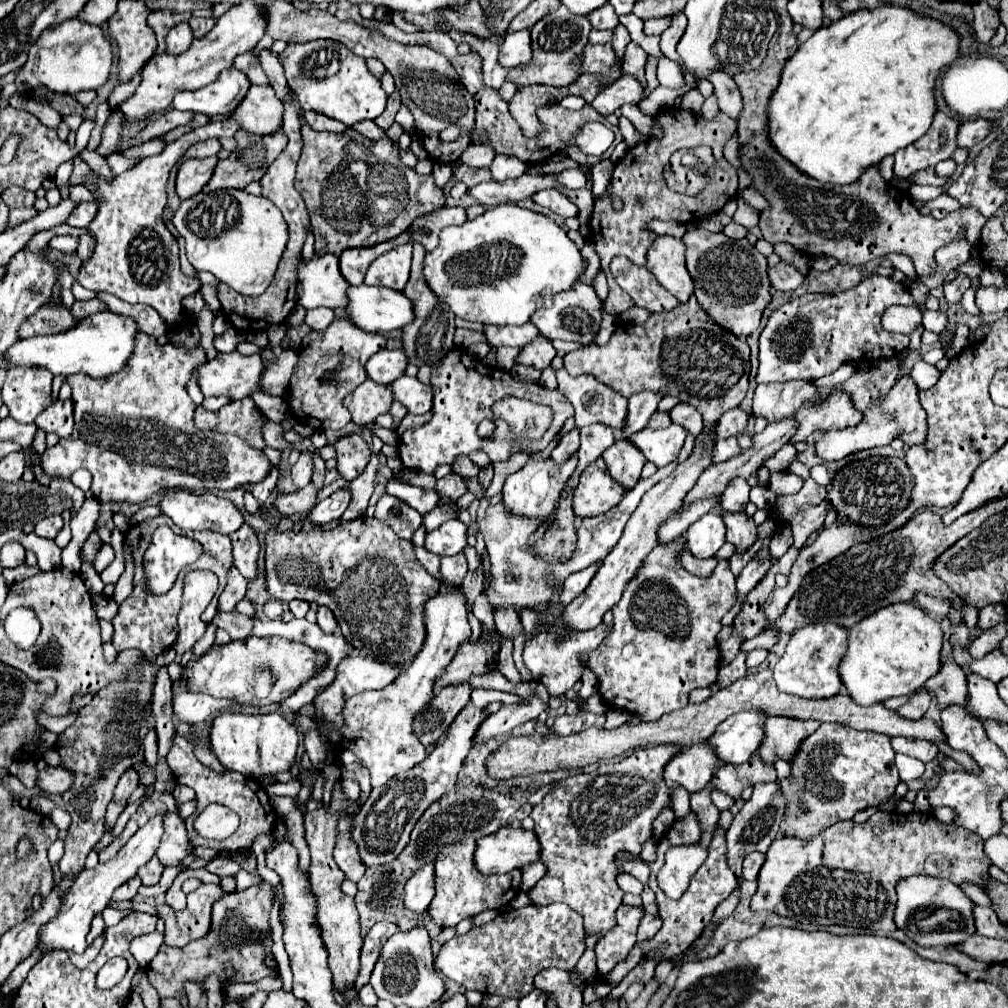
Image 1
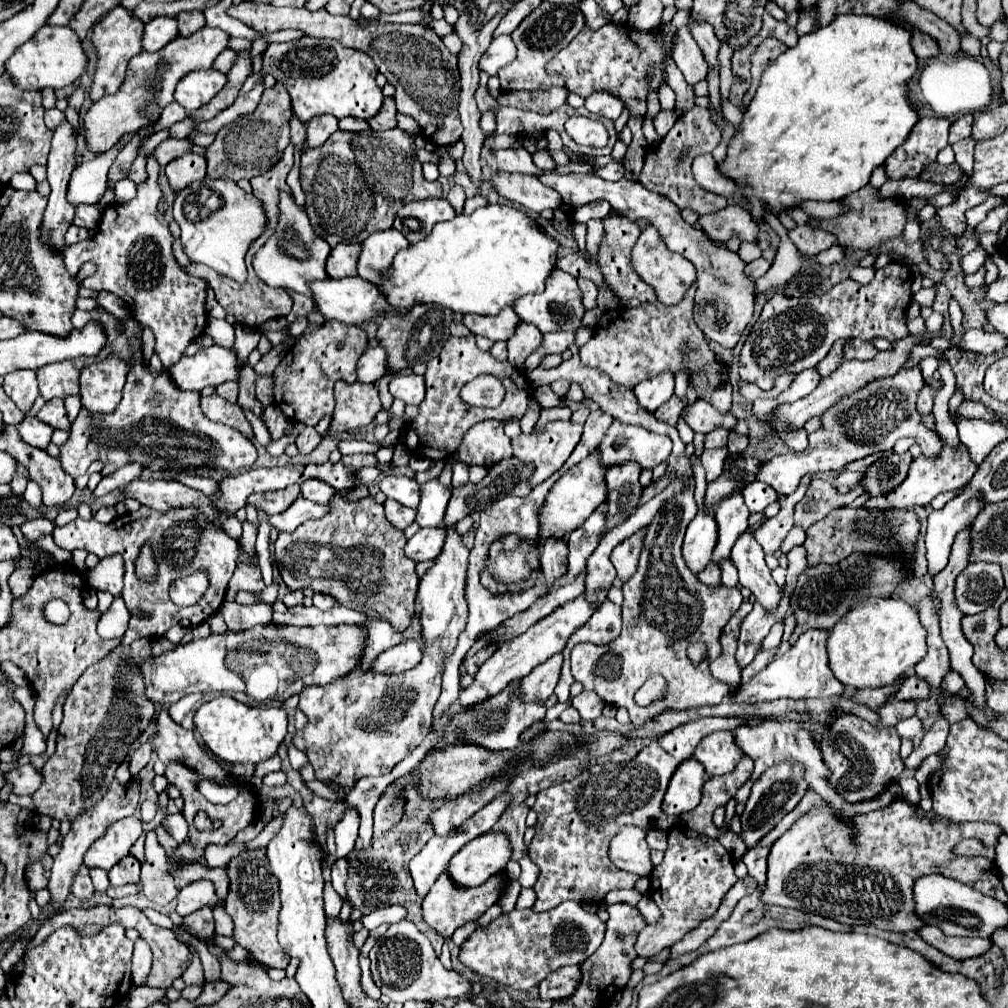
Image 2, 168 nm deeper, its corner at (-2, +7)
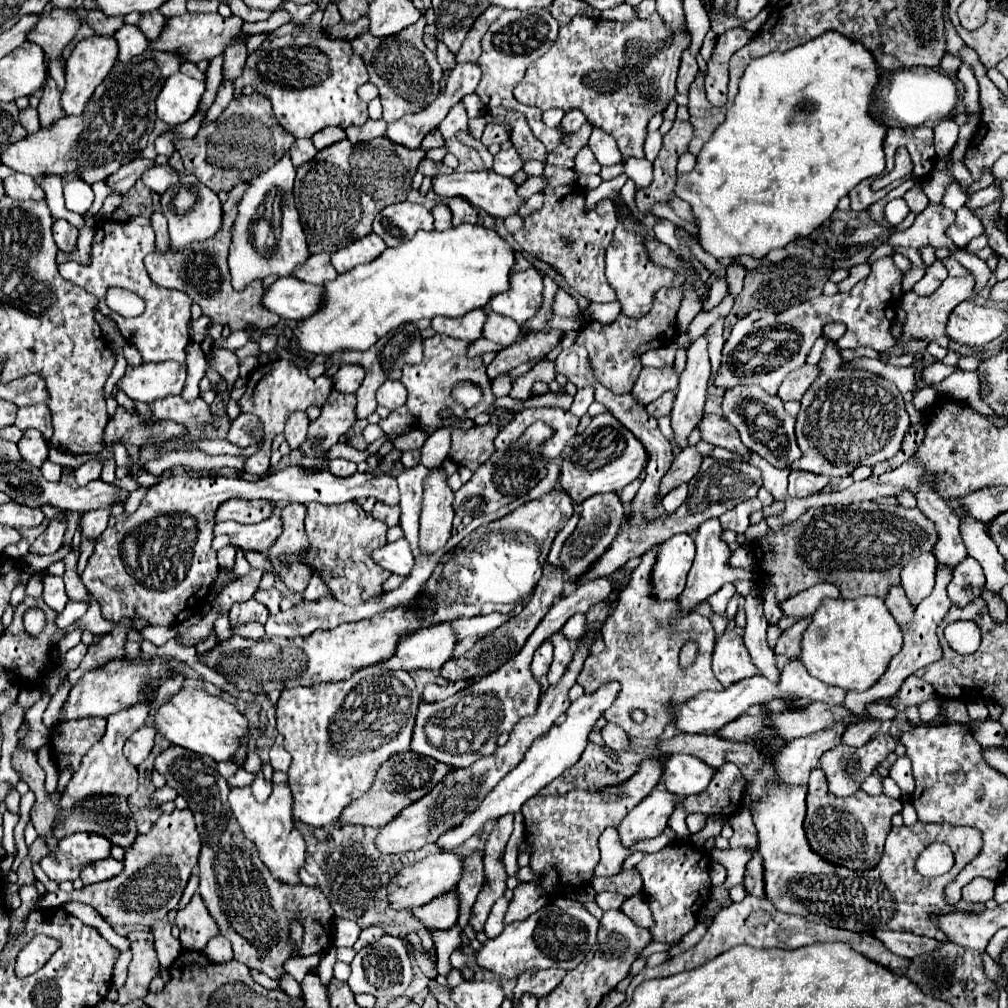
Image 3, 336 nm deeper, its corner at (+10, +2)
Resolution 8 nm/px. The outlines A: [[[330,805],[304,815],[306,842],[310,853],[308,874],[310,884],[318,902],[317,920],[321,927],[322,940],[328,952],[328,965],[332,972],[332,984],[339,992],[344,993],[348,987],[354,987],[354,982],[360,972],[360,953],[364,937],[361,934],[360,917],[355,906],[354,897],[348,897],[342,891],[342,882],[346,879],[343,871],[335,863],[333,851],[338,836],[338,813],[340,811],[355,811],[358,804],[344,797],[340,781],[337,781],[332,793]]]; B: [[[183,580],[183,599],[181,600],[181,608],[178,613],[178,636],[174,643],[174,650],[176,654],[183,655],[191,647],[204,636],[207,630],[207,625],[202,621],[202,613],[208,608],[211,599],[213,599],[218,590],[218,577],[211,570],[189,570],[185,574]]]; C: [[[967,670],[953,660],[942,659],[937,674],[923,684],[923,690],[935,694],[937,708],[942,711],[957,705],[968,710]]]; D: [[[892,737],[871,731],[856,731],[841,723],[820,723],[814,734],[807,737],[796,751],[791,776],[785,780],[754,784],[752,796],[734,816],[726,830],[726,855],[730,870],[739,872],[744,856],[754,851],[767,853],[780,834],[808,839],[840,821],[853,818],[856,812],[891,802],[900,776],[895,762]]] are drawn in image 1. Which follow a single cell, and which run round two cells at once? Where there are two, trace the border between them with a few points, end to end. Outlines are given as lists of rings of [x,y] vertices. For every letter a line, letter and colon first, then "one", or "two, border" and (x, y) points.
A: one
B: one
C: one
D: two, border (778, 781), (779, 792), (783, 796), (786, 808), (779, 824), (779, 831), (781, 833)

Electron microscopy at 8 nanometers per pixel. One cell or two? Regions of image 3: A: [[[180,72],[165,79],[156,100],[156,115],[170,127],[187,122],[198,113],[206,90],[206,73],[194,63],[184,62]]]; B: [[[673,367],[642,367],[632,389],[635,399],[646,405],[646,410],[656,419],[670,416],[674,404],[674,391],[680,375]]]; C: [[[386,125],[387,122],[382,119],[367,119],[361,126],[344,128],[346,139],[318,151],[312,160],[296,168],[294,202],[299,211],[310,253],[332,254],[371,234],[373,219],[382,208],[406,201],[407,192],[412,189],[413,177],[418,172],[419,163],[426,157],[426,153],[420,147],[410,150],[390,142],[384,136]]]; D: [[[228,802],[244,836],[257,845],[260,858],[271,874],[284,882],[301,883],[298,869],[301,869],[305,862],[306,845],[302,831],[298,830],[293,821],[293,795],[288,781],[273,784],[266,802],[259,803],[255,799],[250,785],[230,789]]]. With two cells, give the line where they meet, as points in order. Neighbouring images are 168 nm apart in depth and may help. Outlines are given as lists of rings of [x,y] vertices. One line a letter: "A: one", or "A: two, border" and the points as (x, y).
A: two, border (180, 70), (182, 73), (204, 82)
B: two, border (673, 391), (671, 389), (665, 390), (646, 405)
C: two, border (383, 136), (357, 143), (352, 143), (346, 139)
D: one

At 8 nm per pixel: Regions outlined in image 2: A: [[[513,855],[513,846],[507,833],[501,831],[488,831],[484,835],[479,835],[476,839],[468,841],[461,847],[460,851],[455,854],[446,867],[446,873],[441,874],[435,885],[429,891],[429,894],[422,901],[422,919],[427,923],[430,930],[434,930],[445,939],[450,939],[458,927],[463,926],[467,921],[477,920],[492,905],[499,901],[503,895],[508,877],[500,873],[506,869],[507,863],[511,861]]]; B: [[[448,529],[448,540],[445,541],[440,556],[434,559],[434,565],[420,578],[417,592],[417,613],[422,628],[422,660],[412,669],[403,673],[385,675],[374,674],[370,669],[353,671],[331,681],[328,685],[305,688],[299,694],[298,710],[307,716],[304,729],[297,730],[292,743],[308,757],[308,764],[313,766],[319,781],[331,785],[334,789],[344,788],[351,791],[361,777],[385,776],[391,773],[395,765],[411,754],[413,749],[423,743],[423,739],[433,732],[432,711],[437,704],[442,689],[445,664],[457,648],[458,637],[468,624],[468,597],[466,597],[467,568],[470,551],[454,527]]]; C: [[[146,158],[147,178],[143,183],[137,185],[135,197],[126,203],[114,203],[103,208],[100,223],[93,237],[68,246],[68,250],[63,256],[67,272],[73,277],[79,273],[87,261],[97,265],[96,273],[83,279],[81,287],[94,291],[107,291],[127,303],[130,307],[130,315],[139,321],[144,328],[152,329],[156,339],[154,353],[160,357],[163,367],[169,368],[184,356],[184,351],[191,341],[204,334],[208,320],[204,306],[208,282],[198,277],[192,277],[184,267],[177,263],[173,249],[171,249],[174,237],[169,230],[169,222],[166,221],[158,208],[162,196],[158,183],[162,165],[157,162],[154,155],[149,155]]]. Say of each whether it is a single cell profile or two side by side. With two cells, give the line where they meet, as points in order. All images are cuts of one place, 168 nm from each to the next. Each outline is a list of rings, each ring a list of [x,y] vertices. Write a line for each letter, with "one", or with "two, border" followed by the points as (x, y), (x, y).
A: two, border (499, 872), (493, 873), (482, 884), (474, 886), (459, 885), (446, 873)
B: one
C: one

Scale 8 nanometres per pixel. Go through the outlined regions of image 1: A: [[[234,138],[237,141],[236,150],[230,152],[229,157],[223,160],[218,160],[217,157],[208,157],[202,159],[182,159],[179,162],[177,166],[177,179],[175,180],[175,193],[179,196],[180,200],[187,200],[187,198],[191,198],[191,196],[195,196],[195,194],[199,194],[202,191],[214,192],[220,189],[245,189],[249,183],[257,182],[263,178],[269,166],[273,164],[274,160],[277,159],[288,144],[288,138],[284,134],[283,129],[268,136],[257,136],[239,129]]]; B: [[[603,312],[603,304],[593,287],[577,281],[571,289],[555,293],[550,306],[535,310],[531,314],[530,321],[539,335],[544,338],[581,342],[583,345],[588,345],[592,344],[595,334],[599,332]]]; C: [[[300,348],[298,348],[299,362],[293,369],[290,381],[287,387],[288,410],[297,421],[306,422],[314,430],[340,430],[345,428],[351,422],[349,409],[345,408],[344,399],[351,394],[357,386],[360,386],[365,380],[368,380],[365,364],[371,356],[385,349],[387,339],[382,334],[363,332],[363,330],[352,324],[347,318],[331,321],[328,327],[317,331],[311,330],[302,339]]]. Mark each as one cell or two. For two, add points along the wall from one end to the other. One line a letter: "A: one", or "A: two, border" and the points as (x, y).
A: two, border (218, 160), (210, 175), (202, 190)
B: one
C: one

